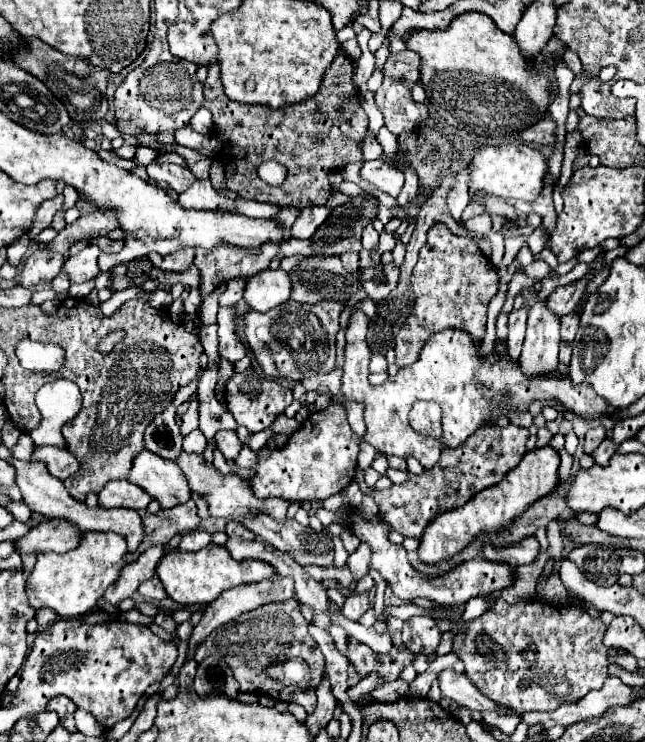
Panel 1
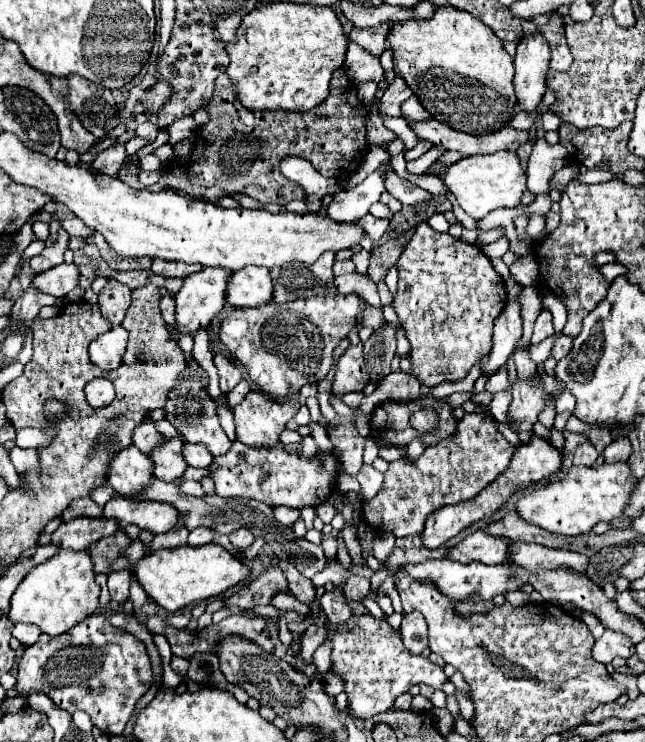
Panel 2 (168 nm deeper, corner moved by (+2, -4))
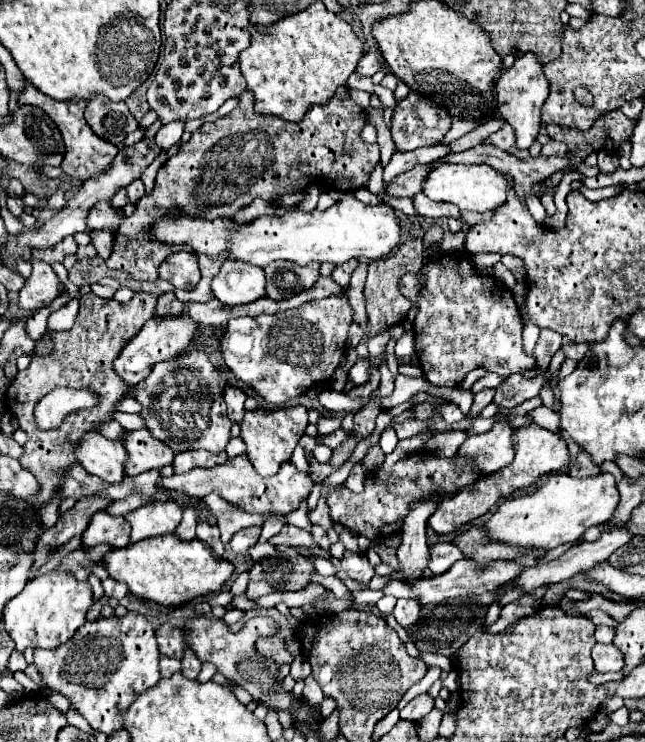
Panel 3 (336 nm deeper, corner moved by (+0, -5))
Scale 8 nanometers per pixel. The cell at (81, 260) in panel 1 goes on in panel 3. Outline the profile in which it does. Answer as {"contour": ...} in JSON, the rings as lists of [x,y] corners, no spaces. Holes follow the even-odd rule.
{"contour":[[[31,259],[31,265],[33,273],[27,279],[25,287],[19,291],[19,307],[27,311],[37,311],[41,307],[47,307],[59,295],[61,281],[53,273],[51,265],[37,259]]]}

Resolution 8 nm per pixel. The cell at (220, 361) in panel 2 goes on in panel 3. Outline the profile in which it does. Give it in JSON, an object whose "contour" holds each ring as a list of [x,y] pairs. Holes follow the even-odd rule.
{"contour":[[[227,387],[225,389],[225,403],[227,403],[227,415],[229,415],[229,419],[233,421],[233,423],[237,423],[237,425],[241,425],[241,419],[243,419],[243,415],[245,415],[245,411],[243,411],[243,403],[245,403],[245,399],[247,399],[247,395],[241,391],[241,389],[237,389],[237,387]]]}

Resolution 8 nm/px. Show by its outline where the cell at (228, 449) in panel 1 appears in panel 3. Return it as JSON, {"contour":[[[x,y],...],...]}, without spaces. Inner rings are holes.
{"contour":[[[189,349],[179,359],[161,361],[153,365],[153,371],[137,387],[133,387],[135,401],[143,407],[141,417],[153,437],[165,441],[177,441],[177,453],[189,449],[205,449],[219,453],[227,447],[231,421],[225,411],[223,391],[227,383],[221,379],[215,365],[203,351]]]}

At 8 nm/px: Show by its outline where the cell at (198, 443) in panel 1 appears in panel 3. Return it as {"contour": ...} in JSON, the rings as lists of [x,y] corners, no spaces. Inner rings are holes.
{"contour":[[[183,451],[179,455],[175,455],[173,459],[173,471],[175,473],[183,473],[183,471],[191,471],[195,467],[215,467],[217,463],[225,463],[227,453],[221,451],[217,455],[209,453],[209,451]]]}

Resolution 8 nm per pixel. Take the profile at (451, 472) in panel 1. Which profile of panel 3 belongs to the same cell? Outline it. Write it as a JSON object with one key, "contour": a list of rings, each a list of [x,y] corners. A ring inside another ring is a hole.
{"contour":[[[417,453],[401,459],[391,471],[369,471],[365,477],[365,489],[361,493],[353,493],[347,487],[337,487],[333,493],[329,493],[327,503],[331,507],[331,519],[335,523],[341,523],[353,533],[373,541],[371,529],[385,535],[399,533],[411,501],[425,499],[439,491],[443,491],[445,497],[451,497],[459,489],[473,485],[477,479],[481,479],[481,475],[477,475],[473,469],[461,471],[451,467],[451,459],[441,459],[431,453]]]}

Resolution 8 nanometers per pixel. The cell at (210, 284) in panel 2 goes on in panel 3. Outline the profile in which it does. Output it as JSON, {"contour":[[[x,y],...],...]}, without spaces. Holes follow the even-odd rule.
{"contour":[[[187,315],[149,319],[145,323],[145,327],[141,327],[141,331],[123,347],[121,355],[113,361],[115,373],[123,379],[123,383],[127,383],[127,387],[135,387],[139,381],[143,381],[149,375],[149,371],[155,363],[171,361],[177,355],[181,355],[187,349],[187,345],[191,343],[193,335],[197,333],[197,327],[199,325]]]}

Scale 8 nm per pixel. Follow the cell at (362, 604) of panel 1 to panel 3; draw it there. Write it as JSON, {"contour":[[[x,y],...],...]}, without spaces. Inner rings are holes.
{"contour":[[[347,551],[341,559],[341,569],[357,583],[369,583],[369,579],[375,575],[374,567],[369,565],[367,557],[361,555],[361,553],[353,553],[353,551]]]}

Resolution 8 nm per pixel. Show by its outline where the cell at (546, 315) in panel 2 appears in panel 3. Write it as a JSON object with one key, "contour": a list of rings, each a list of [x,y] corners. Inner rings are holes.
{"contour":[[[541,329],[540,338],[535,345],[535,351],[533,351],[533,355],[537,359],[537,371],[539,371],[537,375],[547,371],[547,367],[551,363],[551,357],[555,355],[561,346],[562,336],[559,333],[551,329]]]}

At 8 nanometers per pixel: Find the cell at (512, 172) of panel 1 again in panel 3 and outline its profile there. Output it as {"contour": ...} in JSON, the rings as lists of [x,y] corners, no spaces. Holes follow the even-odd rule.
{"contour":[[[441,163],[429,171],[425,183],[423,183],[423,193],[431,201],[445,201],[457,205],[461,211],[491,211],[493,207],[499,207],[505,203],[505,193],[507,193],[507,181],[501,177],[499,171],[487,167],[487,165],[451,165],[451,163]]]}

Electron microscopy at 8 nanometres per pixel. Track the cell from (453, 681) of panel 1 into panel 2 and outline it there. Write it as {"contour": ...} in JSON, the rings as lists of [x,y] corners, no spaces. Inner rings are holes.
{"contour":[[[351,616],[345,624],[331,626],[329,636],[333,640],[331,662],[345,678],[345,692],[349,696],[349,714],[355,718],[371,718],[379,712],[393,708],[397,696],[409,692],[411,684],[427,684],[441,690],[447,676],[441,666],[429,658],[413,656],[401,642],[399,632],[385,620],[373,616]],[[339,630],[339,634],[333,634]]]}

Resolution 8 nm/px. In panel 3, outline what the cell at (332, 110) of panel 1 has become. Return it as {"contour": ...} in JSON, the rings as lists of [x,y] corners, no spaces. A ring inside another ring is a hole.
{"contour":[[[339,87],[327,105],[321,105],[317,113],[315,109],[311,109],[299,123],[289,123],[277,119],[275,115],[255,113],[253,95],[245,91],[239,97],[239,105],[229,115],[199,127],[193,137],[181,145],[179,153],[159,169],[153,193],[149,197],[141,197],[135,205],[135,213],[121,223],[113,243],[113,253],[107,259],[107,267],[121,269],[137,281],[153,281],[165,257],[175,251],[189,251],[187,247],[173,249],[165,247],[165,243],[153,243],[151,239],[145,239],[145,231],[149,231],[149,227],[153,227],[153,223],[161,219],[165,211],[185,211],[185,215],[201,215],[201,219],[233,219],[235,213],[241,207],[249,205],[255,197],[261,197],[265,201],[277,201],[279,195],[285,195],[287,191],[293,193],[297,187],[303,191],[311,183],[329,183],[335,185],[339,191],[355,191],[367,187],[369,175],[379,163],[379,147],[377,143],[369,145],[361,139],[365,123],[365,111],[349,97],[347,87]]]}

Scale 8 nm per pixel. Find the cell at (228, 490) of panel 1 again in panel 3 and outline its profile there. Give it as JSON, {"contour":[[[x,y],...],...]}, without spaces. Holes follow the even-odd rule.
{"contour":[[[147,429],[127,431],[121,435],[121,443],[129,455],[129,461],[125,461],[127,475],[139,475],[141,471],[161,469],[173,463],[175,453],[159,439],[153,439]]]}

